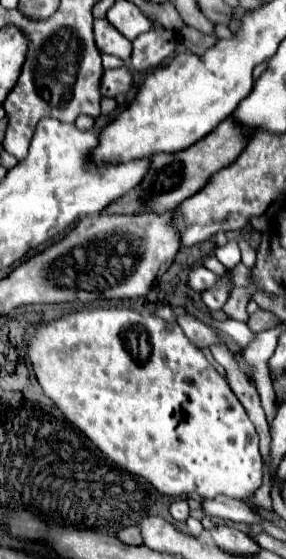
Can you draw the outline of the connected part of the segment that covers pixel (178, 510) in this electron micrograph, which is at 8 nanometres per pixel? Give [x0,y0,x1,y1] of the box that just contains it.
[170,499,190,521]

